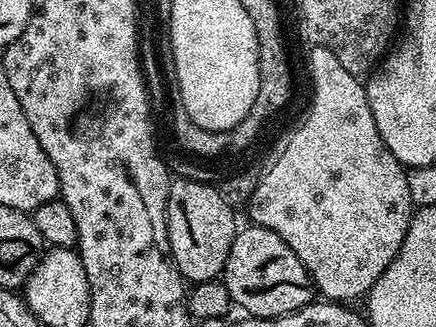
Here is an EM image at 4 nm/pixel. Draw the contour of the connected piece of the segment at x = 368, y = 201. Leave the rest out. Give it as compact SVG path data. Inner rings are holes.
M319 47L314 53L314 76L317 83L316 108L311 114L303 117L300 122L302 125L290 135L289 142L282 147L281 154L273 161L273 166L266 173L260 174L255 191L247 206L250 217L248 220L254 225L275 231L275 235L279 235L279 239L283 239L283 243L287 243L287 247L291 247L291 251L295 251L299 263L303 263L303 267L309 273L309 280L314 290L324 300L334 303L353 303L356 297L364 298L368 294L369 288L379 279L379 275L383 275L383 271L387 271L391 259L395 259L395 255L399 255L399 247L403 247L403 239L407 235L407 227L413 218L415 206L408 191L406 166L398 163L395 155L391 155L391 151L383 143L383 139L379 135L379 127L375 127L375 115L371 115L371 107L367 103L364 84L358 77L351 75L351 71L346 71L343 63L339 63L339 59L335 59L335 55L331 55L331 51L327 51L323 47Z

